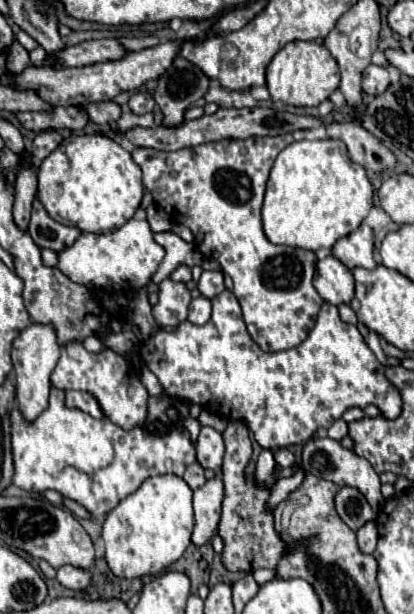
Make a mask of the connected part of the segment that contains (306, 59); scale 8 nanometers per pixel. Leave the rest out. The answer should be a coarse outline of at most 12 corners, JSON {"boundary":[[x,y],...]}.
{"boundary":[[291,42],[267,66],[271,100],[319,106],[339,66],[317,42]]}

